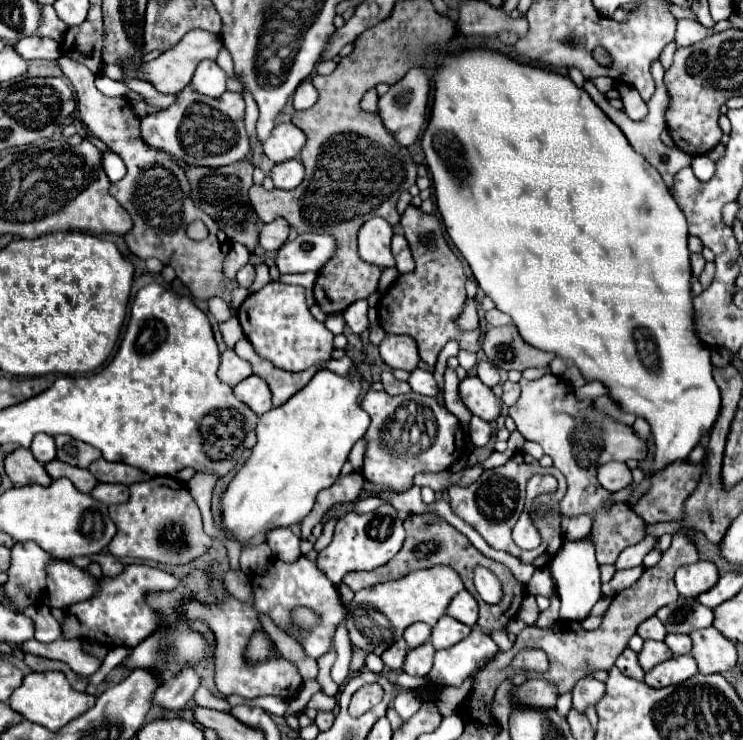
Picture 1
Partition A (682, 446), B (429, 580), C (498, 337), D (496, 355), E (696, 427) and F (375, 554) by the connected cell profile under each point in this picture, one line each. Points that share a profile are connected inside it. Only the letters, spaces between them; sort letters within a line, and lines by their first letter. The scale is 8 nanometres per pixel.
A E
B
C D
F

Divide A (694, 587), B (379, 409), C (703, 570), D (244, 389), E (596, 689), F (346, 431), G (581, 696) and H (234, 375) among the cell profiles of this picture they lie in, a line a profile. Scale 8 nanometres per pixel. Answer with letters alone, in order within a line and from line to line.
A C
B
D
E G
F
H

